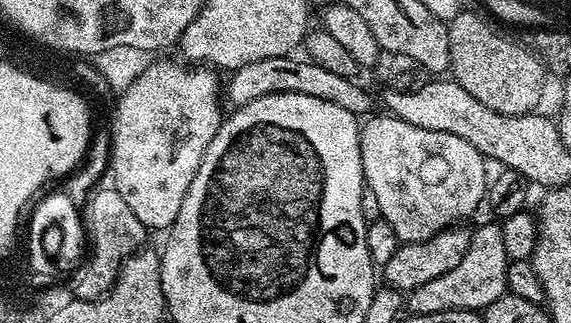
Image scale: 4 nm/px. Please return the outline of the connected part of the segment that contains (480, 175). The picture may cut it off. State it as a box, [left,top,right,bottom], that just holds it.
[360,115,487,243]

